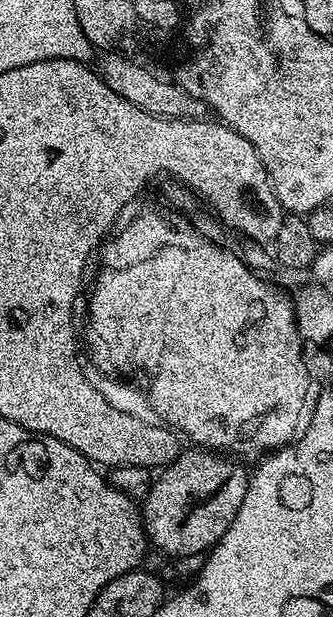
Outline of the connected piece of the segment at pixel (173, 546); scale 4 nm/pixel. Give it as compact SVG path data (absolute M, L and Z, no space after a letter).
M197 446L187 447L179 451L177 458L161 469L162 472L153 477L150 493L141 501L140 511L142 525L146 527L147 541L157 551L173 558L184 555L209 553L218 540L232 526L232 518L236 518L236 510L246 502L246 486L248 472L245 472L229 455Z

